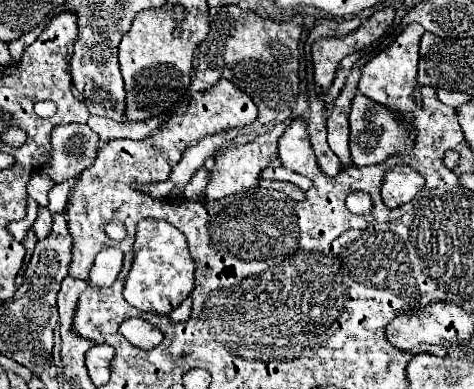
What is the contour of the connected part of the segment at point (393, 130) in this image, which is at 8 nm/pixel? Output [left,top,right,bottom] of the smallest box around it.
[350,93,418,165]

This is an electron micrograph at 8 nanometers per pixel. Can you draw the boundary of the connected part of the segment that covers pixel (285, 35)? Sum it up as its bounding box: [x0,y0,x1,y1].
[190,5,302,131]

